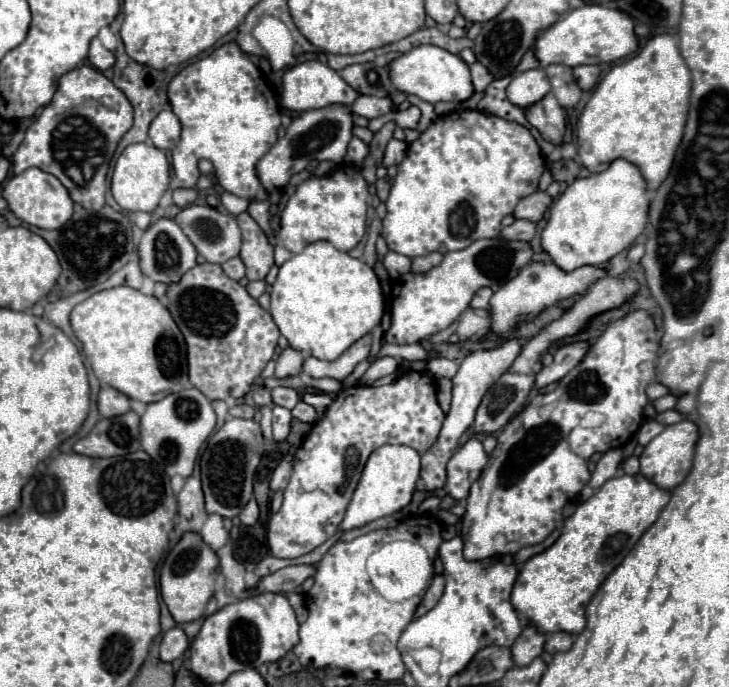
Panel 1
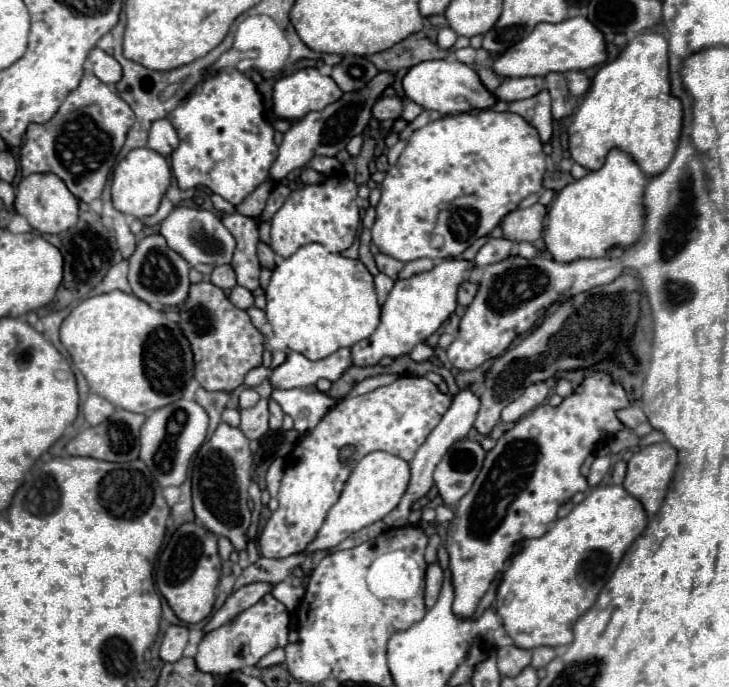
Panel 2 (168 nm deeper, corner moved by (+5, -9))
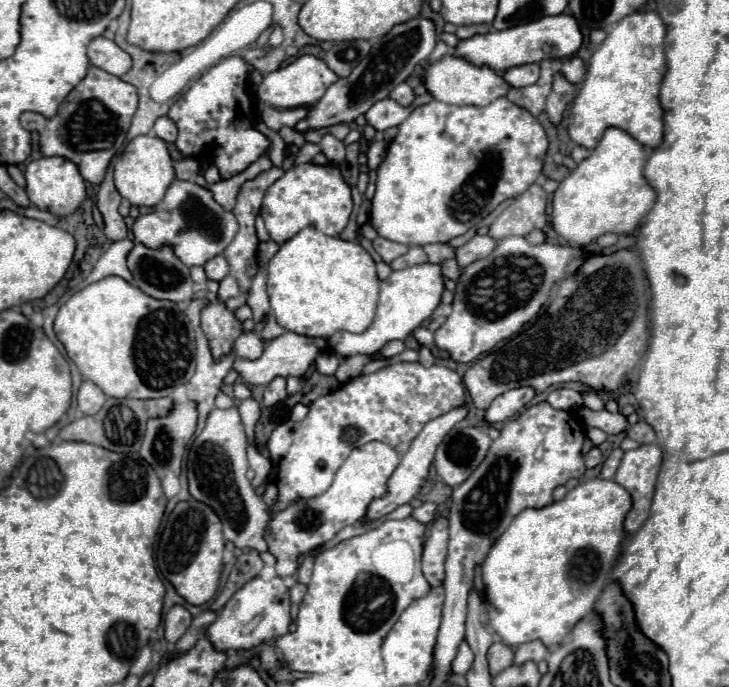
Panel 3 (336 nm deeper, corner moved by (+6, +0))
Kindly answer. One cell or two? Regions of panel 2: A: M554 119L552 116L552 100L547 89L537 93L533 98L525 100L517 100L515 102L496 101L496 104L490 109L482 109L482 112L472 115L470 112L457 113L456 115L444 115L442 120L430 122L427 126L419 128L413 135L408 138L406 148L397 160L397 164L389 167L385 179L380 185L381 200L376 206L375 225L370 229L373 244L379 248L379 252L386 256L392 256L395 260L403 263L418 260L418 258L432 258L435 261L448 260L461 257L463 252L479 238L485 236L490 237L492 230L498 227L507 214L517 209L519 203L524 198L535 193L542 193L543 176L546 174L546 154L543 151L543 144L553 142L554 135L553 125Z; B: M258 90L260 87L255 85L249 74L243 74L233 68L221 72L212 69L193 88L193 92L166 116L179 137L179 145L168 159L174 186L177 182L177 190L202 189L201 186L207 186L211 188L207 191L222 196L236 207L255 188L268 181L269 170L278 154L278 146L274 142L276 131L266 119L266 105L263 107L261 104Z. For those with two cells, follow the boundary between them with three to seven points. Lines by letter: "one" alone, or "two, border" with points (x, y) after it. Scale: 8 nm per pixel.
A: two, border (491, 108), (497, 111), (510, 110), (520, 115), (532, 126), (543, 143)
B: one

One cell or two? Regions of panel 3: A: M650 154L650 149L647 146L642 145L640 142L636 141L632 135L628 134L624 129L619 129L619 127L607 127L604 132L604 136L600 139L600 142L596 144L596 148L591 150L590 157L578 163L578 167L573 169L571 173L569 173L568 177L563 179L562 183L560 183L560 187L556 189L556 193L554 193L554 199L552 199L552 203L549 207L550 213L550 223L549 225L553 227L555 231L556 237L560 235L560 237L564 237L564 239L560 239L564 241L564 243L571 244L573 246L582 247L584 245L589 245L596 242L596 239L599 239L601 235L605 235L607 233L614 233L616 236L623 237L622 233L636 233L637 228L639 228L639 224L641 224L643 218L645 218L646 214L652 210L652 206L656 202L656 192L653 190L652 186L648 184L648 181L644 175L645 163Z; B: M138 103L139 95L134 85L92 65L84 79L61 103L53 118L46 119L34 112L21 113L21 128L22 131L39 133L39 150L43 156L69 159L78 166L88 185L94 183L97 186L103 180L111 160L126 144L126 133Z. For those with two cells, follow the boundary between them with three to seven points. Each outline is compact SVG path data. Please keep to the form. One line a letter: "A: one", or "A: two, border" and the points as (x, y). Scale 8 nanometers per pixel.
A: one
B: one

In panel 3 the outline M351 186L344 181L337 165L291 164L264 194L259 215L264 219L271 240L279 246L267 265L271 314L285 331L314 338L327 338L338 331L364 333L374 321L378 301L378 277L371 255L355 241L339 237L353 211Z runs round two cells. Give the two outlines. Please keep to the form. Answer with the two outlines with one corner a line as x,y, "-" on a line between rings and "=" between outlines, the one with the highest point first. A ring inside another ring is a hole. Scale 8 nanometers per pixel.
316,163
291,164
264,194
259,215
264,219
271,240
278,246
304,227
314,226
325,235
336,237
349,223
353,211
351,186
344,181
337,165
316,165
=
314,226
304,227
279,246
267,265
271,314
285,331
327,338
338,331
364,333
374,321
378,277
371,255
355,241
328,236

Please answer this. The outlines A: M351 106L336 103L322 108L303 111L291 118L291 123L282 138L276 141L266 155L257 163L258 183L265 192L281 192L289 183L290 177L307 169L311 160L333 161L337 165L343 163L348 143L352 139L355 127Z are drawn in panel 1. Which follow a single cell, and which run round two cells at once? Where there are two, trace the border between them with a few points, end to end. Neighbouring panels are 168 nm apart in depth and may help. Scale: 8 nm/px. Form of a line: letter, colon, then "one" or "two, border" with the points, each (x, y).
A: one

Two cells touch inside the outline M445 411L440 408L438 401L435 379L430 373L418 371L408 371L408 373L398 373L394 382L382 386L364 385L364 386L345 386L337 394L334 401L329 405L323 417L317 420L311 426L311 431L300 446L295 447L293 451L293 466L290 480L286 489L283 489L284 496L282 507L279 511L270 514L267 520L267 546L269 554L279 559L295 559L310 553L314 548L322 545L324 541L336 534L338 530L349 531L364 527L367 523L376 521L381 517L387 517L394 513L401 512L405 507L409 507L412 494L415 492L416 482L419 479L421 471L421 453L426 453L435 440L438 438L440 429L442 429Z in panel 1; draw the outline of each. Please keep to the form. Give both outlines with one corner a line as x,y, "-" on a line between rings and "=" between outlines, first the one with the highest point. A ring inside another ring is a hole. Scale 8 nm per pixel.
427,372
398,373
394,382
382,386
373,384
342,388
335,394
323,417
311,426
309,435
293,451
292,473
286,489
283,489
282,507
270,514
267,520
268,553
279,559
295,559
322,545
339,530
370,454
387,444
408,445
418,453
426,453
438,438
444,419
445,411
440,408
435,379
=
387,444
375,449
362,470
362,476
352,494
352,500
347,504
339,530
349,531
361,528
376,519
401,512
405,507
408,508
420,471
421,453
408,445

